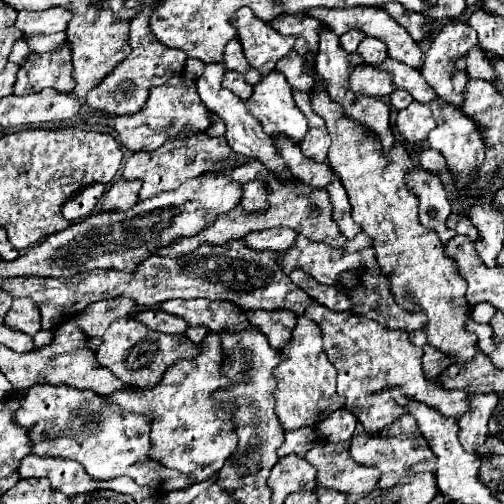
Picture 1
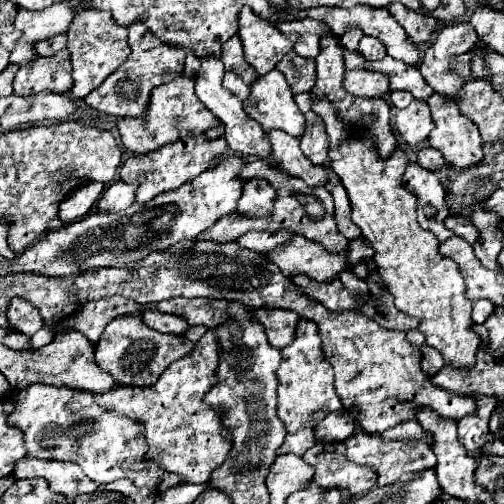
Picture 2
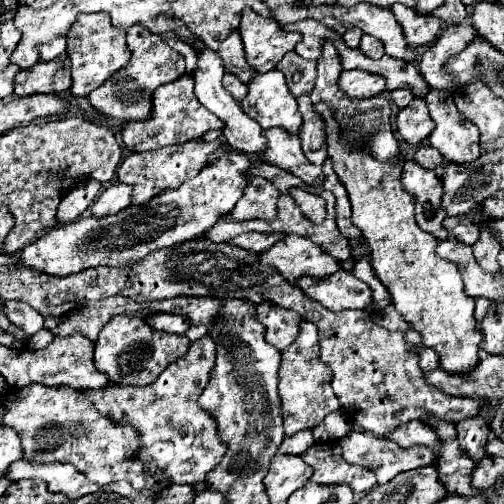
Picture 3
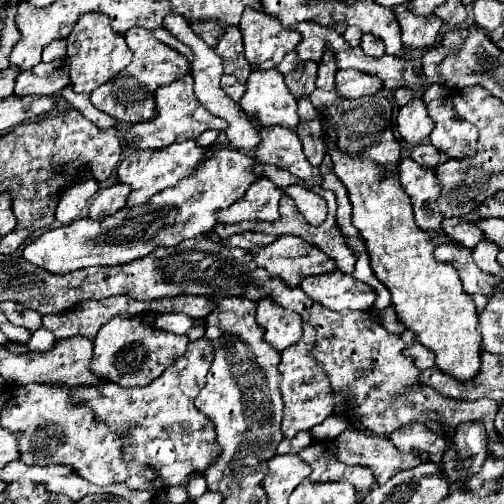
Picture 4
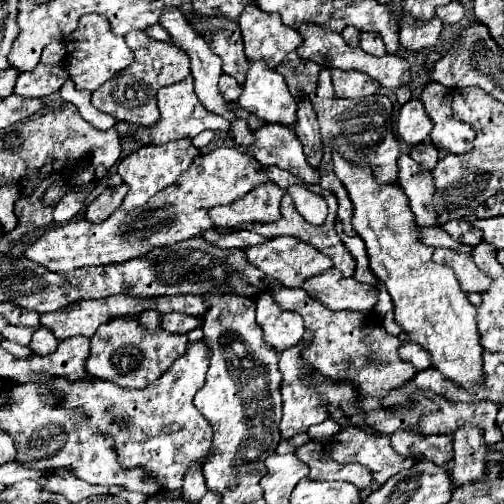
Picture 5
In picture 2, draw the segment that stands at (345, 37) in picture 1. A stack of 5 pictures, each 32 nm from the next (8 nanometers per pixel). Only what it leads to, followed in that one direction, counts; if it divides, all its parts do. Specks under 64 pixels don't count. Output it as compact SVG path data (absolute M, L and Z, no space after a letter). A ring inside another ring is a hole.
M352 28L352 30L348 30L346 34L340 36L340 44L342 44L346 50L356 50L362 36L364 36L364 34L362 34L358 28Z

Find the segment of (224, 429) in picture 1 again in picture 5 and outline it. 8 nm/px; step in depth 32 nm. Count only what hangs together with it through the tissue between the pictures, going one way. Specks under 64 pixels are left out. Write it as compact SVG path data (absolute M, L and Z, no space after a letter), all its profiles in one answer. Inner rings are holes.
M204 340L192 342L186 354L180 356L160 380L154 380L146 388L126 390L106 380L82 380L68 382L62 378L42 380L40 386L50 386L64 394L66 408L80 408L88 414L88 426L104 430L114 438L120 464L126 468L140 466L150 472L152 478L160 482L164 490L174 490L182 486L184 472L192 464L204 466L208 452L212 450L212 426L198 414L192 404L196 392L204 386L204 376L208 370L208 346Z

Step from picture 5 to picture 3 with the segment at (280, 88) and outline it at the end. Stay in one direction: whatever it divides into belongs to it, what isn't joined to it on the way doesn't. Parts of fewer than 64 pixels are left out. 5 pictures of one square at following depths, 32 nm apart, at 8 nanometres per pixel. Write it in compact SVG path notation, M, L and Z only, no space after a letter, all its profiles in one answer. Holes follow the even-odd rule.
M270 70L252 78L248 96L242 100L242 110L264 130L276 126L290 134L298 134L302 126L296 98L290 94L280 70Z

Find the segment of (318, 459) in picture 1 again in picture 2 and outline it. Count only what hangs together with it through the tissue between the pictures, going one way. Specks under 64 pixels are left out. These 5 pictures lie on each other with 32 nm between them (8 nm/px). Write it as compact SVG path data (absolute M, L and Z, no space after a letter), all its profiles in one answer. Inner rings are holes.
M324 444L312 446L304 460L316 468L314 482L320 488L348 488L352 496L360 496L376 486L376 472L368 466L346 464L344 444Z

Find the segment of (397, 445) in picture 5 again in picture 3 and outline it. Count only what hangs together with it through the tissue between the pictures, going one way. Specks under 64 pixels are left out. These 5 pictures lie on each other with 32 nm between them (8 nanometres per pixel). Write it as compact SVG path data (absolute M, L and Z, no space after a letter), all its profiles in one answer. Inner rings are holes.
M412 420L412 422L406 422L404 426L394 428L392 432L388 432L388 438L398 442L402 448L410 448L416 444L428 446L432 452L436 452L440 448L436 434L428 426L424 426L420 420Z

